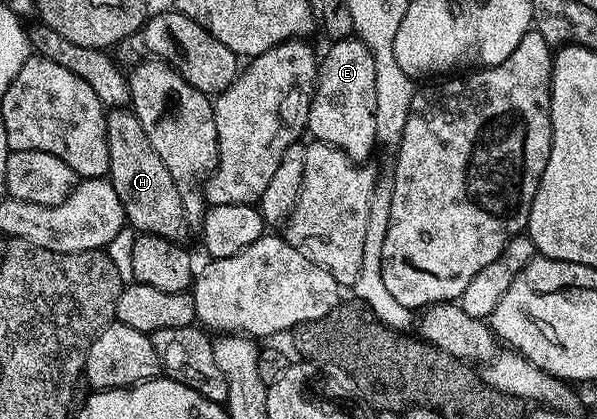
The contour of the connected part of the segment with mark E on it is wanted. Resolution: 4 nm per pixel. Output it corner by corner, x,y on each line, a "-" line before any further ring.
351,35
342,41
333,42
331,49
321,54
318,66
318,85
314,89
312,107
308,111
306,124
309,136
314,141
322,141
344,151
353,161
369,162
370,152
376,149
376,63
372,59
372,51
368,51
365,43
357,36

